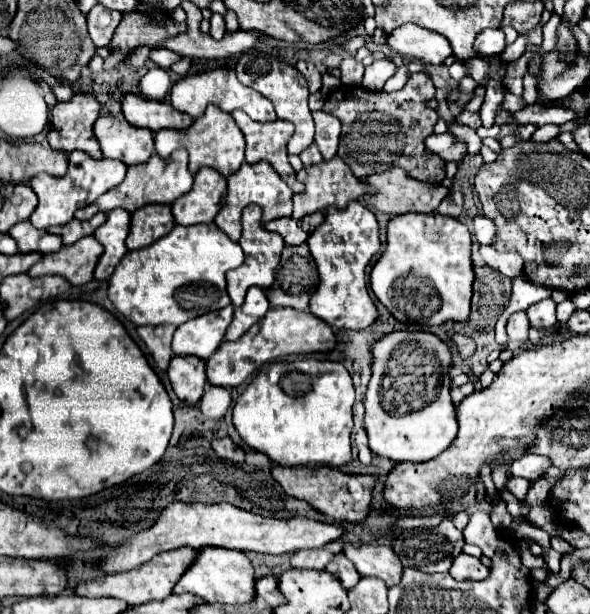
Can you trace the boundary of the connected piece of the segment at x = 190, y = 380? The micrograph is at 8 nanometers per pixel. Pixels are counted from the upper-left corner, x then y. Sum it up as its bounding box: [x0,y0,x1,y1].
[168,356,206,404]

